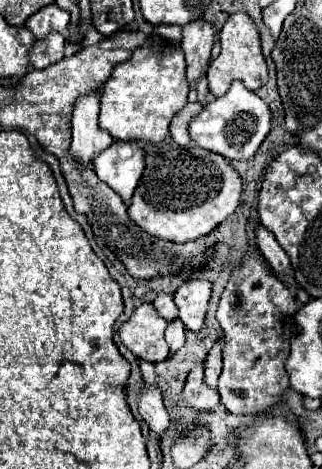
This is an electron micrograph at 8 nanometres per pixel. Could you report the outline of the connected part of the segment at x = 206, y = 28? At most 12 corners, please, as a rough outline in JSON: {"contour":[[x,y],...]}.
{"contour":[[215,25],[183,27],[181,49],[191,87],[209,67]]}

